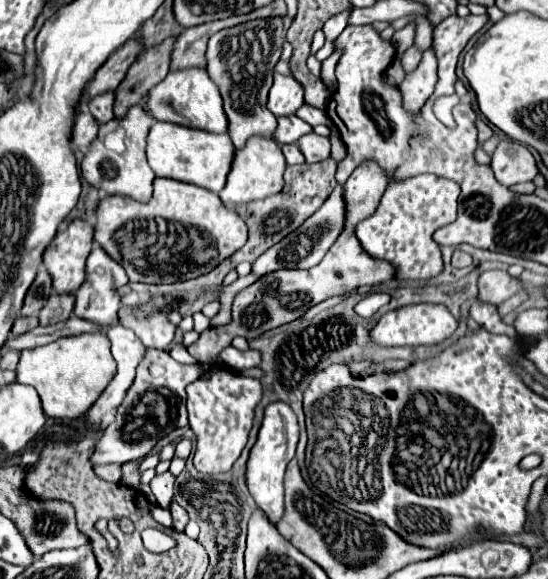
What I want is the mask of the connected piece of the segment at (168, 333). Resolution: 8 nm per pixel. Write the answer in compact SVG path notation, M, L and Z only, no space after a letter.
M123 306L119 310L119 316L123 318L123 326L131 328L147 348L165 348L173 340L175 326L167 322L171 308L163 308L161 312L153 314L151 318L145 318L145 320L135 320L133 312L135 312L135 308Z

